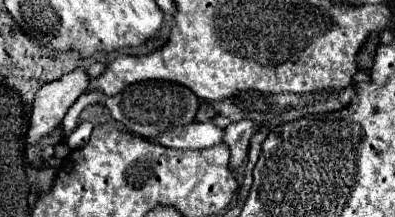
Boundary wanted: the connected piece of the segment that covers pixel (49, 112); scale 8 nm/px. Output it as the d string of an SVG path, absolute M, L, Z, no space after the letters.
M76 69L66 77L42 85L36 91L30 115L30 127L26 131L26 145L38 145L40 139L52 133L64 119L66 111L86 91L90 77L84 69Z

